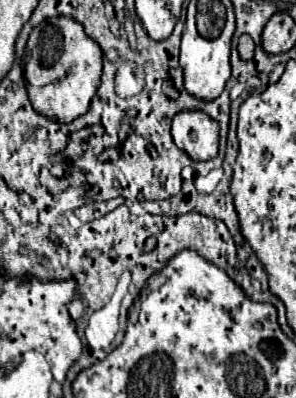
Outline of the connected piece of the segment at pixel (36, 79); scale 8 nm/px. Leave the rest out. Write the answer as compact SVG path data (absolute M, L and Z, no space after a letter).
M59 16L57 20L47 20L29 34L23 56L23 72L29 100L39 114L53 116L59 122L71 122L73 118L85 114L99 88L101 70L103 50L75 18Z

